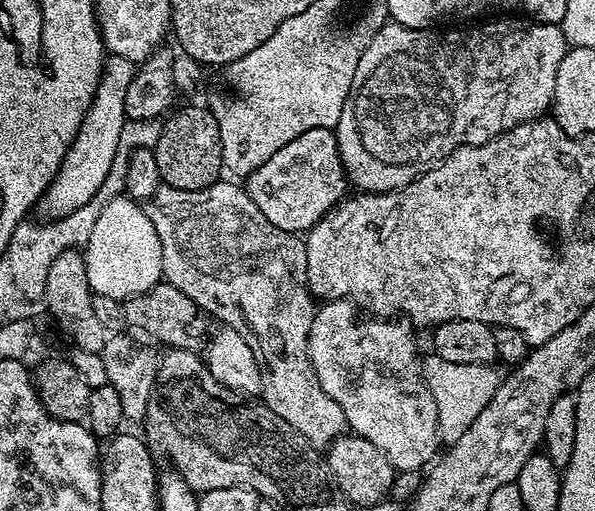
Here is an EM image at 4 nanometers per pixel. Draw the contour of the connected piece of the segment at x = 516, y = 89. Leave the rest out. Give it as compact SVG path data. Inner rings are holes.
M493 17L476 25L461 25L458 31L437 31L441 29L418 29L404 27L389 21L379 29L371 45L363 52L355 70L354 81L351 82L350 95L343 105L342 116L336 125L337 144L341 160L345 166L348 182L357 186L361 193L384 193L398 191L415 181L423 173L427 173L436 163L442 163L455 149L471 143L486 143L519 125L529 123L532 119L540 119L552 108L555 93L555 73L559 73L559 61L563 61L567 50L565 35L556 23L535 23L524 17Z

